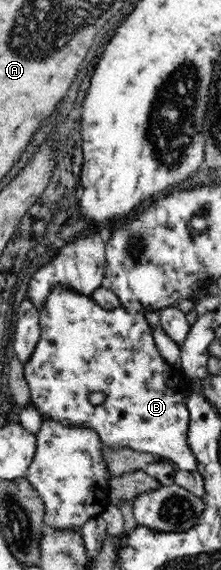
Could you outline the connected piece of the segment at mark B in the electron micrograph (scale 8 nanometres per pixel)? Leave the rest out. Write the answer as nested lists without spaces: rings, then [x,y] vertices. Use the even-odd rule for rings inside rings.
[[[55,287],[55,289],[51,289],[51,293],[49,293],[39,317],[41,336],[34,353],[24,365],[24,377],[29,385],[30,404],[39,411],[43,418],[49,418],[61,424],[69,424],[69,426],[89,427],[99,436],[100,442],[111,449],[125,449],[125,447],[128,447],[135,451],[158,455],[185,471],[197,470],[197,458],[193,455],[187,441],[189,421],[191,421],[191,415],[187,408],[189,383],[185,380],[181,367],[171,366],[161,356],[153,338],[152,328],[143,313],[131,312],[123,307],[109,311],[97,305],[90,296],[81,295],[68,287]],[[91,392],[105,394],[103,405],[92,405],[88,398]]]

